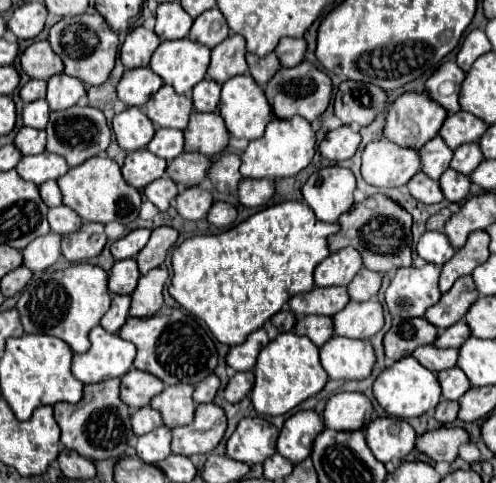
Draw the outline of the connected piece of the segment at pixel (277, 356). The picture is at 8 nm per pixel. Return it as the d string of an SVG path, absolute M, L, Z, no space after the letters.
M282 332L268 346L264 346L258 356L254 374L256 382L252 388L252 404L258 414L270 416L290 412L300 402L318 394L328 382L328 374L318 358L318 348L310 342L310 338L296 332Z

